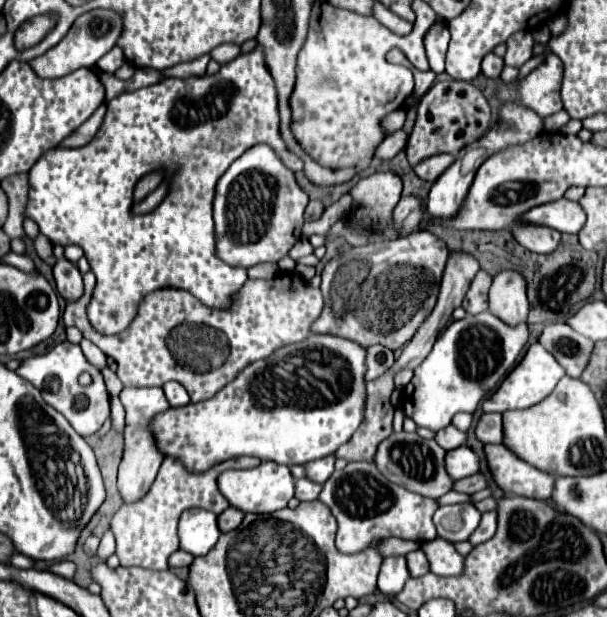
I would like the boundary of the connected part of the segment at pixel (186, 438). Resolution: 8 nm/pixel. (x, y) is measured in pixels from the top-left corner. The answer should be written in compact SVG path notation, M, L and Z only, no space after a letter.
M331 335L307 337L299 345L279 349L279 353L269 359L251 363L213 399L189 403L179 409L171 407L167 413L155 417L153 429L155 439L159 441L159 451L181 459L189 471L205 471L215 463L241 455L253 455L261 461L277 461L289 467L335 455L335 451L353 437L365 417L365 359L367 351L361 345Z

